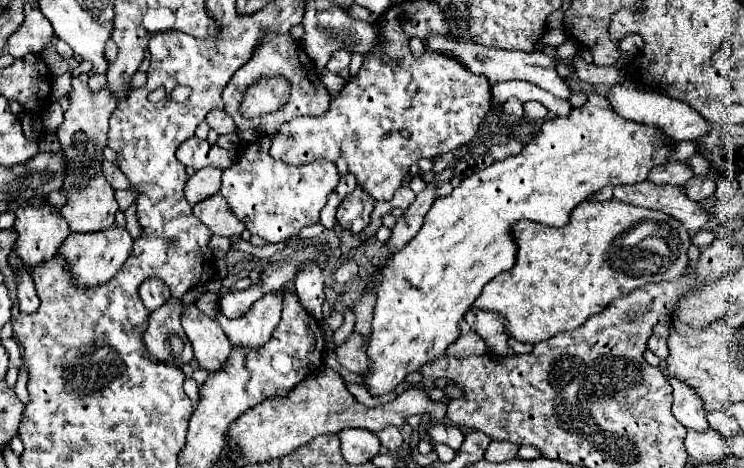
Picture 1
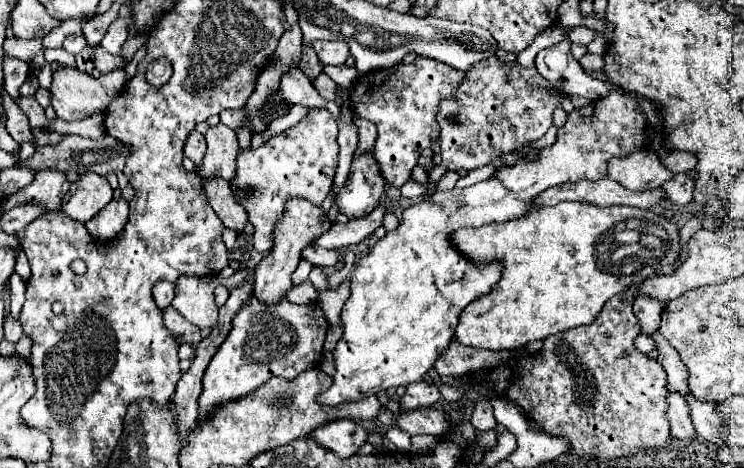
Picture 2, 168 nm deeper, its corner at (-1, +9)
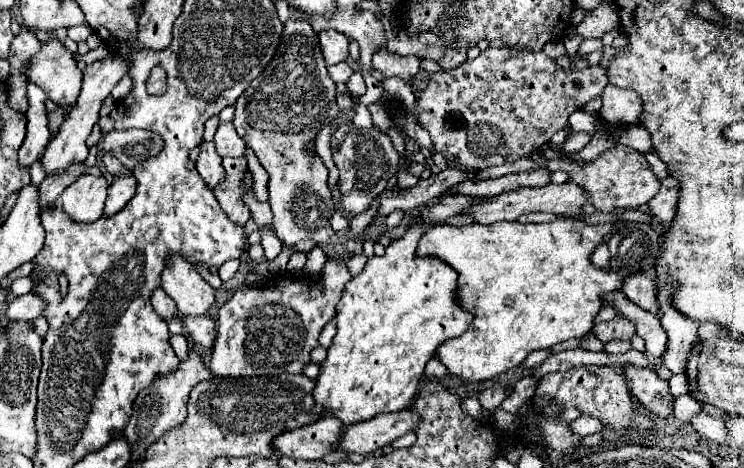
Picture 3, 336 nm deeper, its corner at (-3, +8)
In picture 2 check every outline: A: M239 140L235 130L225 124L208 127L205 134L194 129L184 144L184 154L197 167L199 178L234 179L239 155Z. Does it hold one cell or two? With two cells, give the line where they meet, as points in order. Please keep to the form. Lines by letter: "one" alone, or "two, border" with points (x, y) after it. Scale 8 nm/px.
A: two, border (205, 134), (206, 150), (197, 166)

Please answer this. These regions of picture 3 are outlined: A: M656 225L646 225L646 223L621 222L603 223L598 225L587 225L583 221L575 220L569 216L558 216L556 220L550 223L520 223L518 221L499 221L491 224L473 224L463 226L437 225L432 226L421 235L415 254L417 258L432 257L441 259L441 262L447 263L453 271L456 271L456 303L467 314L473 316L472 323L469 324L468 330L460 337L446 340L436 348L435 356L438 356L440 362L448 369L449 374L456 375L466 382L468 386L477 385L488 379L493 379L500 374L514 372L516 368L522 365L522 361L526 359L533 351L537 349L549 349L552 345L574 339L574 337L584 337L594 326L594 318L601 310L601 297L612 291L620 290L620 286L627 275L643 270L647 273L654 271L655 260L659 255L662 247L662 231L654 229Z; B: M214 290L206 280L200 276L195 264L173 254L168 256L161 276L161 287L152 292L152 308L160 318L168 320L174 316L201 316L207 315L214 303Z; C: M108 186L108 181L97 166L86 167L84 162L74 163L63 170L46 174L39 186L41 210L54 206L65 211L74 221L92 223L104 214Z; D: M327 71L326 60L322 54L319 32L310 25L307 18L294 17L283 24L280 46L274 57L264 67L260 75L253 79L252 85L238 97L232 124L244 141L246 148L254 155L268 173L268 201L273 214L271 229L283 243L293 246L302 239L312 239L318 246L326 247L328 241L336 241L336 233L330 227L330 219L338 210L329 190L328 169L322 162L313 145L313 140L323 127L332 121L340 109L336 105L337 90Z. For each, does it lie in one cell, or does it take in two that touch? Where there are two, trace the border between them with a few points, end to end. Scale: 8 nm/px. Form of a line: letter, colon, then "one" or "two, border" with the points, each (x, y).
A: one
B: two, border (160, 288), (172, 299), (180, 315)
C: two, border (101, 174), (82, 174), (53, 201), (54, 205)
D: one

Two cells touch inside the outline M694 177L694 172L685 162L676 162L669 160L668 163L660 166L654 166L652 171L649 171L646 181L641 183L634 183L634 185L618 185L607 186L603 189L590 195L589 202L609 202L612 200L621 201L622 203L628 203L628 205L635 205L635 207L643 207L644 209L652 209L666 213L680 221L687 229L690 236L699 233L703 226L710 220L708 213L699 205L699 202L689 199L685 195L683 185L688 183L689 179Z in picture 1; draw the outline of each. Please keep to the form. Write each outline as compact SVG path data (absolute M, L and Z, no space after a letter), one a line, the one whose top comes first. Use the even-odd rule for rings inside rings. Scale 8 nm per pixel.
M669 160L664 165L654 166L652 171L649 171L646 181L654 183L654 185L682 187L693 177L694 172L685 162Z
M641 181L641 183L634 183L634 185L618 185L618 186L607 186L603 189L590 195L589 202L609 202L612 200L621 201L622 203L628 203L628 205L635 205L635 207L643 207L644 209L652 209L666 213L680 221L683 226L687 229L690 236L699 233L703 226L710 220L708 213L699 205L699 202L689 199L685 195L683 187L675 187L674 185L654 185L649 181Z

